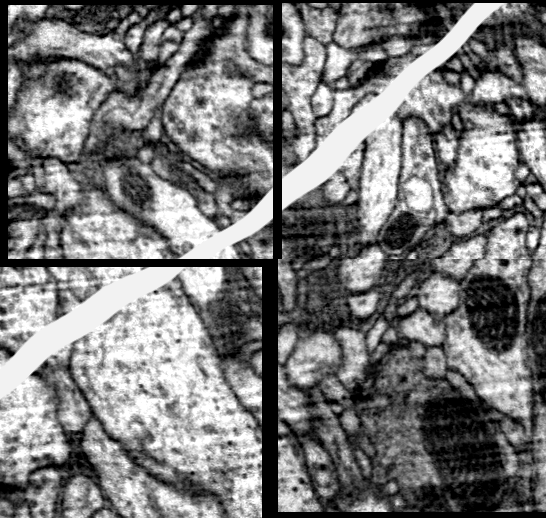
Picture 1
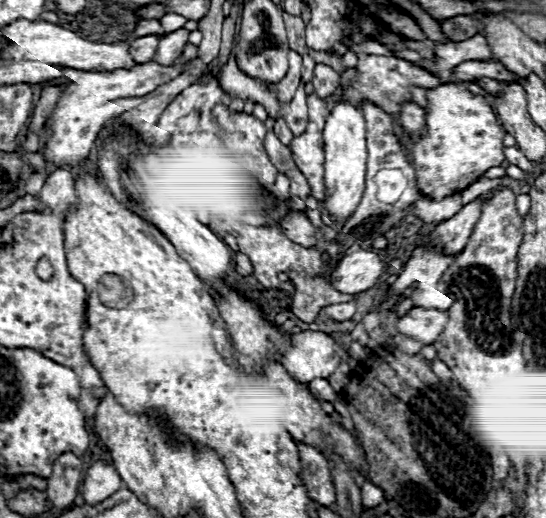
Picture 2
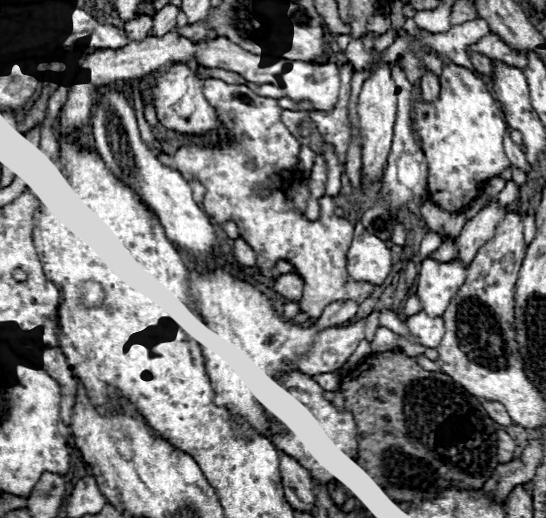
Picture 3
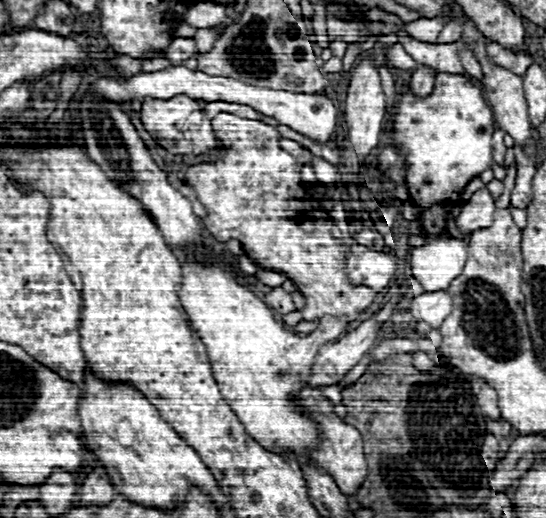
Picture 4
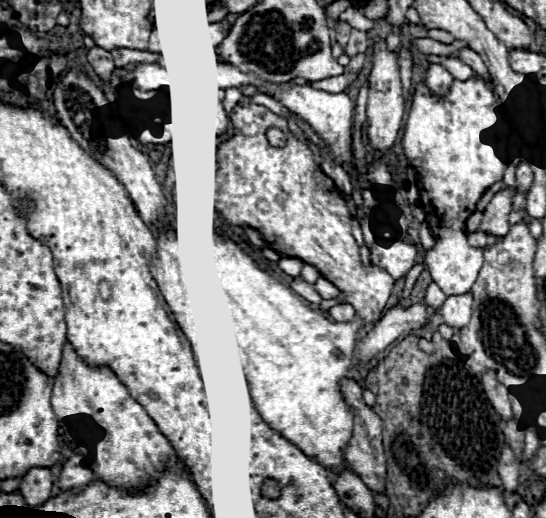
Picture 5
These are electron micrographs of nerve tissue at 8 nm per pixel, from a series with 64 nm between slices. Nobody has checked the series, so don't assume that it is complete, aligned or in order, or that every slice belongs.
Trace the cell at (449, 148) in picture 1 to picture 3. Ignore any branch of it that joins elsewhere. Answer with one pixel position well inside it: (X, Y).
(430, 86)

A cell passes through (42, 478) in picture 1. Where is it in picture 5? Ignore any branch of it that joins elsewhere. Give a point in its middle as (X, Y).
(36, 486)

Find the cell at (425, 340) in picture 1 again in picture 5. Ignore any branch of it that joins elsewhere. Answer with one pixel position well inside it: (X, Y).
(457, 311)

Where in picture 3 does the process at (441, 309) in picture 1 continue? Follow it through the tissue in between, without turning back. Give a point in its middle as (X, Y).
(437, 285)

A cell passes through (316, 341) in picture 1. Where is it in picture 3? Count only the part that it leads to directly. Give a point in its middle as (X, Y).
(333, 348)

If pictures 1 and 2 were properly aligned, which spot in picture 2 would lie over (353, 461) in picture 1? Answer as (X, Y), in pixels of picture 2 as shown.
(345, 462)

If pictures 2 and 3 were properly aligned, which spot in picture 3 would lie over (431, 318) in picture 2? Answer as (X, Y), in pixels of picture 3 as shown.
(426, 328)

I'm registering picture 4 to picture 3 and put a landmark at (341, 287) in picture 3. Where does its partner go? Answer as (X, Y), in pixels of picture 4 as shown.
(336, 297)

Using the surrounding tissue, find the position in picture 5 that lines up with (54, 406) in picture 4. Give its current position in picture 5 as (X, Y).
(33, 399)

